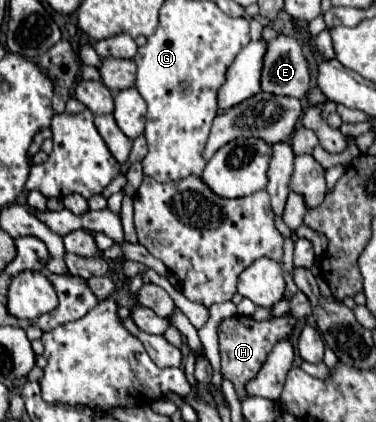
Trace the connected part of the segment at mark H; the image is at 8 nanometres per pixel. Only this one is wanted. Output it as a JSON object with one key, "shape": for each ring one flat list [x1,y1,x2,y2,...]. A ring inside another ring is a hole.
{"shape":[[232,316,232,318,226,318,220,322,218,342,220,342,220,356,222,356,222,374,234,384,240,400,246,398,244,384,248,380,256,378,256,374,260,372,262,364,266,362,270,350,274,348,274,344,288,338,294,330,294,324,296,324,296,320,292,316,280,316,280,318,266,320,266,322,258,322,258,320,246,318,246,316]]}

